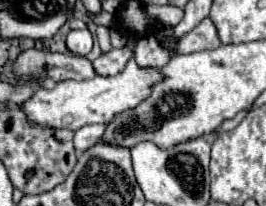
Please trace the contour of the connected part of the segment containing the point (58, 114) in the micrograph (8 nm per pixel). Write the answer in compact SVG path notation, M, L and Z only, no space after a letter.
M134 59L128 61L126 69L114 77L92 77L84 81L62 81L50 87L38 87L28 101L18 105L20 111L26 113L28 123L36 123L42 127L54 127L54 129L80 129L84 125L94 123L108 123L114 115L136 107L142 99L150 95L150 87L164 79L158 69L140 69Z

